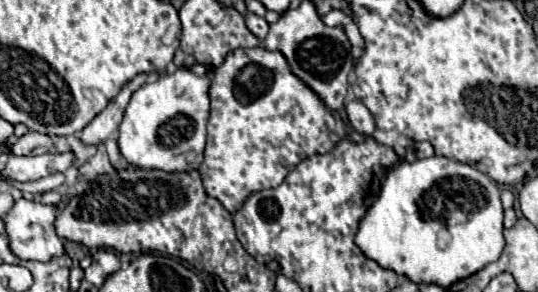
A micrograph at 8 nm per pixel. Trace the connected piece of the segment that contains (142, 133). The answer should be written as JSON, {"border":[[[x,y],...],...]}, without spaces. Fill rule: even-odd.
{"border":[[[183,67],[171,75],[161,75],[155,81],[141,85],[123,115],[119,125],[117,145],[125,161],[137,169],[159,169],[165,173],[195,171],[203,163],[205,125],[209,119],[209,83],[211,67]]]}

